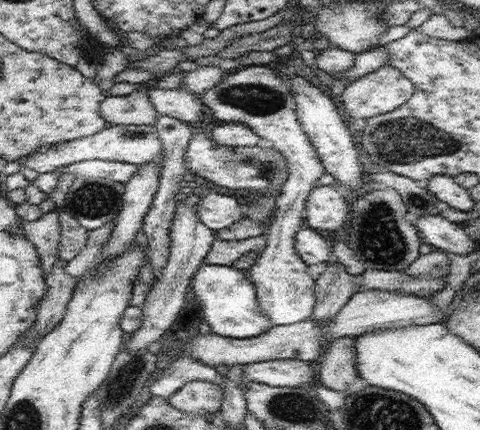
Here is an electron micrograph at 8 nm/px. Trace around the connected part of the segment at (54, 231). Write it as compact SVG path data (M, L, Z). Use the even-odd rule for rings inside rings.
M54 209L32 222L20 218L26 238L35 245L39 254L45 278L59 258L58 253L62 234L59 214L57 209Z

